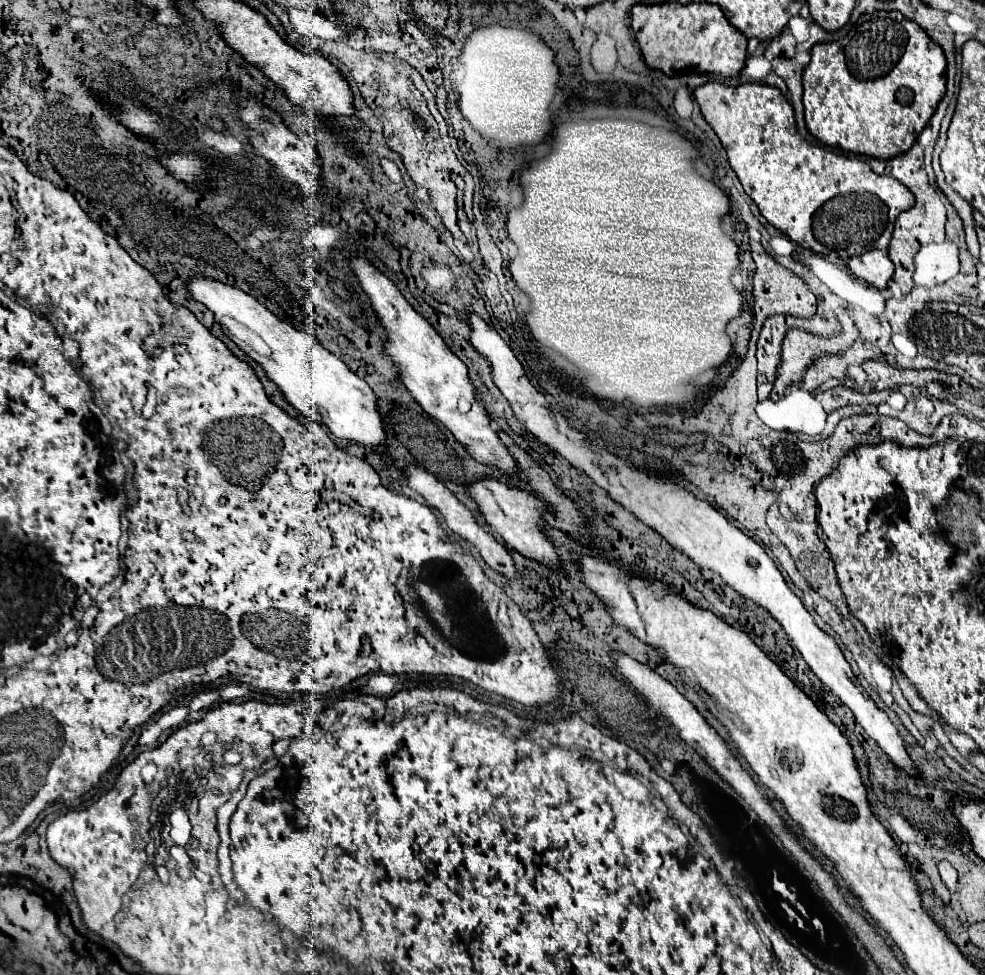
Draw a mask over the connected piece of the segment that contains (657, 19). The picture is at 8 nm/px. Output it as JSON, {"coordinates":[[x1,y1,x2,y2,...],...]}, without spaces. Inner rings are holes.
{"coordinates":[[636,4,632,8,632,28,636,32,636,40,646,64,650,68,662,70,668,76,676,76,684,70,738,76,746,64,748,38,738,28,730,26,724,12,716,4]]}

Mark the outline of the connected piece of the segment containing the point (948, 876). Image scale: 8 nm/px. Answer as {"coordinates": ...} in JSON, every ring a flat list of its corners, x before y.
{"coordinates":[[940,860,938,862,938,870,940,870,940,876,942,876,942,880,944,880,944,884,952,890,952,892,956,892,956,870,954,870,954,866,950,864,950,862,946,862,946,860]]}

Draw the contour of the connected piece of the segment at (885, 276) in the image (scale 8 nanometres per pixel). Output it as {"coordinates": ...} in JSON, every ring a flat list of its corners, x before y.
{"coordinates":[[870,250,862,256,852,256,848,266,856,278,866,280,880,290,888,286,888,280,894,274,894,264,882,250]]}

